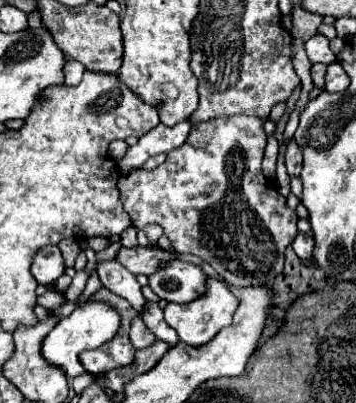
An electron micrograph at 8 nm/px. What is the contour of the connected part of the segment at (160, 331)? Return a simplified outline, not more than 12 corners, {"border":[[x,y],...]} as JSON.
{"border":[[149,303],[143,321],[151,333],[175,347],[177,333],[165,323],[163,309]]}

